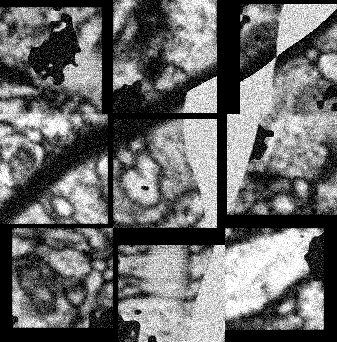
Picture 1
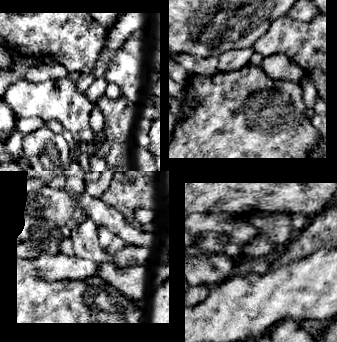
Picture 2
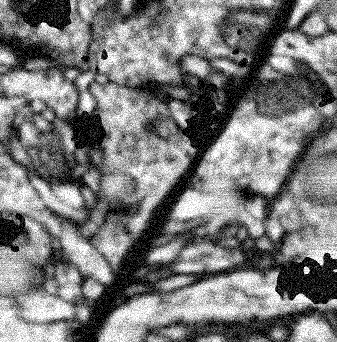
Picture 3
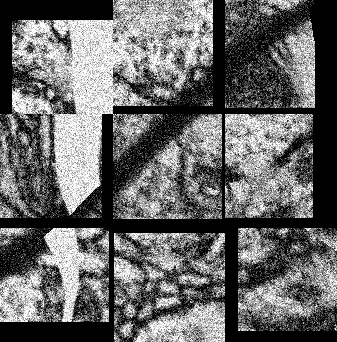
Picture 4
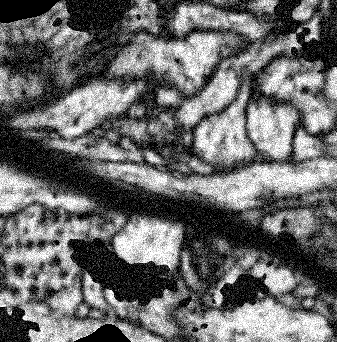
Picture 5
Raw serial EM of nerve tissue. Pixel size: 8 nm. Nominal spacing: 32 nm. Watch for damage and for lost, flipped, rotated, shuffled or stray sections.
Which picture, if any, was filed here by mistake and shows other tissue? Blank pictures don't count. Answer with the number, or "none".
5

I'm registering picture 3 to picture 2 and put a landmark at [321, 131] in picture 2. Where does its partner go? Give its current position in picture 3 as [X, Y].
[320, 113]

